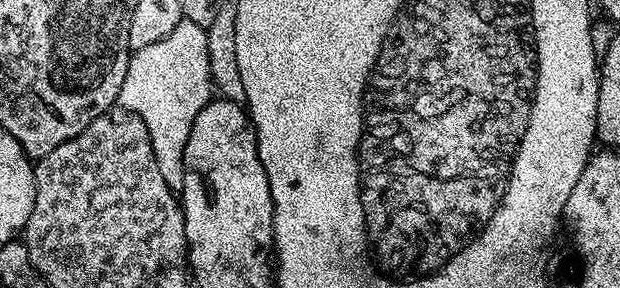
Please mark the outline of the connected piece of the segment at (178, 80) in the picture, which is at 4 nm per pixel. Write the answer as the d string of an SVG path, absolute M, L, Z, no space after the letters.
M182 17L171 34L163 40L153 43L145 48L138 48L129 59L127 76L124 78L118 96L120 107L125 107L128 113L138 115L144 122L152 139L152 150L159 163L160 174L170 186L170 189L179 190L182 186L187 138L190 136L191 126L198 116L199 110L205 108L213 96L213 83L211 80L210 60L207 48L207 32Z

